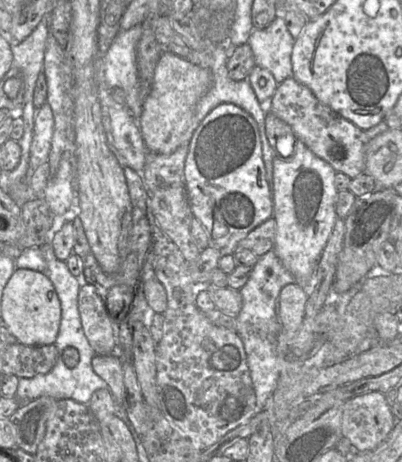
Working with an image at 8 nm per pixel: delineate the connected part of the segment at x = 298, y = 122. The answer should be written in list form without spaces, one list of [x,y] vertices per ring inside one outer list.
[[[291,76],[277,85],[270,104],[270,111],[292,128],[295,137],[302,141],[316,156],[329,163],[336,172],[341,172],[350,179],[364,173],[365,152],[369,142],[365,131],[319,101],[307,86]]]

